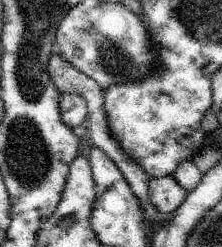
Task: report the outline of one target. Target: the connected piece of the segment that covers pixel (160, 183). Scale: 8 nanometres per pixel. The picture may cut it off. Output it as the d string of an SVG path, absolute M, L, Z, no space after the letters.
M173 175L155 177L149 180L149 202L162 215L170 216L187 198L185 189L175 180Z

